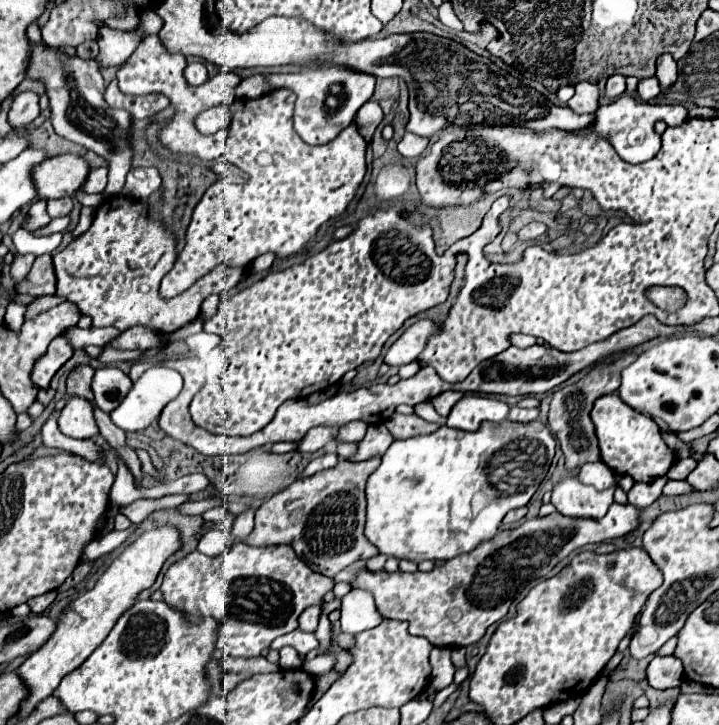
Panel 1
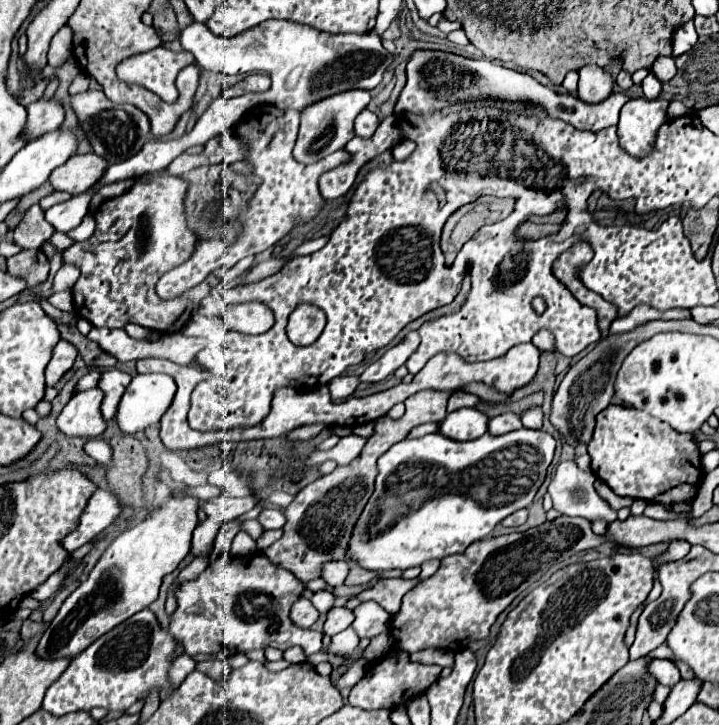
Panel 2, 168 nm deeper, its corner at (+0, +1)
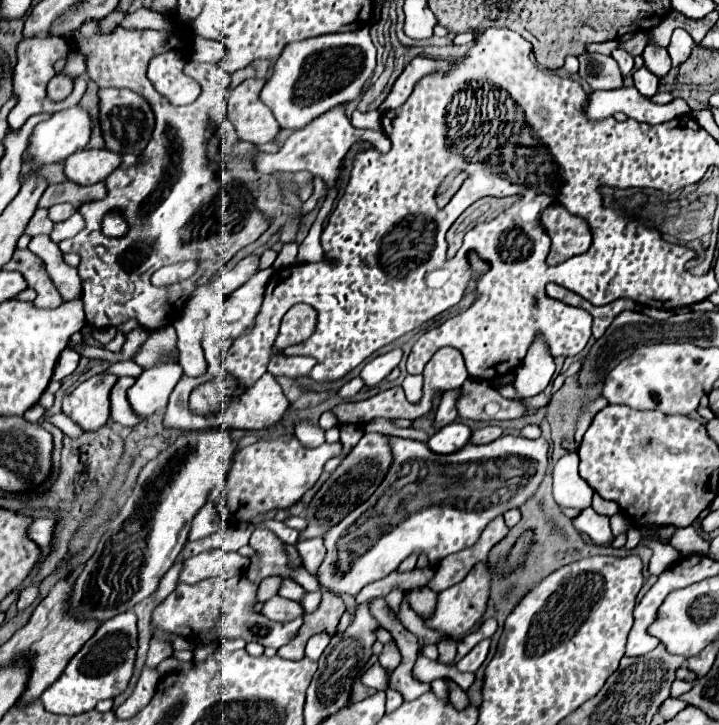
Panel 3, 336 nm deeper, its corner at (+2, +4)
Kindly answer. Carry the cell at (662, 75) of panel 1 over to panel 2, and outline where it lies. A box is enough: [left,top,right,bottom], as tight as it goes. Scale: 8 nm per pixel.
[652,57,676,83]

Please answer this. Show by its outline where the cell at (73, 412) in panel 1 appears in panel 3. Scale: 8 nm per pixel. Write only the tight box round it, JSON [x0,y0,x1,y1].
[62,372,118,430]

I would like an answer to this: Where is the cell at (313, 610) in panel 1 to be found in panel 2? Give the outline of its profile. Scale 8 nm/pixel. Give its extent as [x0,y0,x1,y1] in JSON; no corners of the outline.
[290,597,318,629]

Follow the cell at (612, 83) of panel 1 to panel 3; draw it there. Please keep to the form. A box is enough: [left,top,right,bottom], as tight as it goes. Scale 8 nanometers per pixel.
[612,48,634,76]

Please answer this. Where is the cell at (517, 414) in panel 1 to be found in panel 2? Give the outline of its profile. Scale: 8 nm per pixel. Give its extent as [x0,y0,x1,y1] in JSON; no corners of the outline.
[488,413,522,433]

